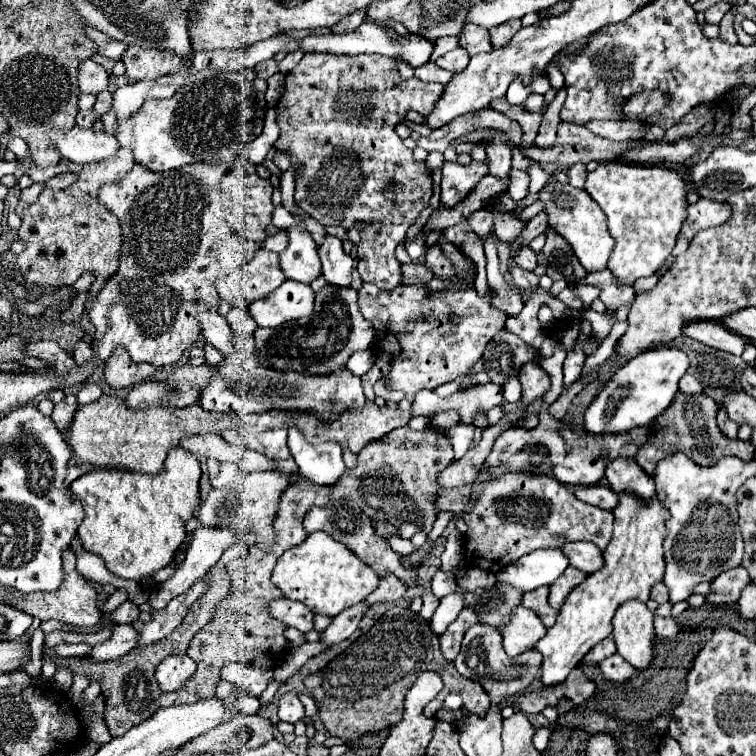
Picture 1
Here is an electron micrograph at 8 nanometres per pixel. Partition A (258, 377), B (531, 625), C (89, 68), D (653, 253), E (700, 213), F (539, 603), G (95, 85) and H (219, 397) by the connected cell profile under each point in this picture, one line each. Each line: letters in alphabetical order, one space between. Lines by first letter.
A H
B
C G
D
E
F

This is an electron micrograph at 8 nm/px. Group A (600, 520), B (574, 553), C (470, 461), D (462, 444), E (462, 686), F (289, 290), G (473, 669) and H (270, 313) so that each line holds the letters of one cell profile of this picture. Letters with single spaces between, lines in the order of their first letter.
A
B
C
D
E
F H
G

